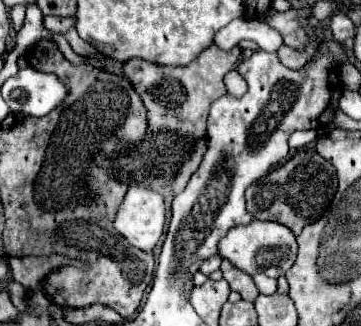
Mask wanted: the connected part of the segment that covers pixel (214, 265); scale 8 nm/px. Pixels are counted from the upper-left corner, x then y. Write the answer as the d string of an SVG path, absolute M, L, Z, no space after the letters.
M218 254L213 255L213 257L207 257L207 259L201 263L201 269L199 269L199 271L201 271L203 275L211 275L215 269L220 268L221 262L222 258Z

